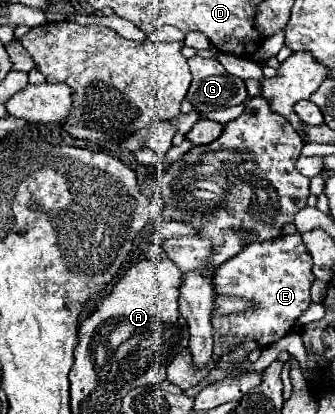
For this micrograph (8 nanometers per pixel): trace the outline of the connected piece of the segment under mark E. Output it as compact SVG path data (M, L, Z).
M300 234L282 236L278 242L252 242L242 250L238 256L230 258L222 266L218 266L214 276L214 290L228 296L242 296L254 302L254 310L246 314L232 314L232 316L212 316L214 326L214 356L212 362L204 368L194 368L190 352L178 354L168 366L168 380L182 390L196 386L202 378L210 374L214 368L228 368L232 364L246 362L248 352L254 348L264 348L280 338L284 338L294 322L308 310L312 304L310 300L310 286L316 280L312 274L312 260L310 254L300 238Z

